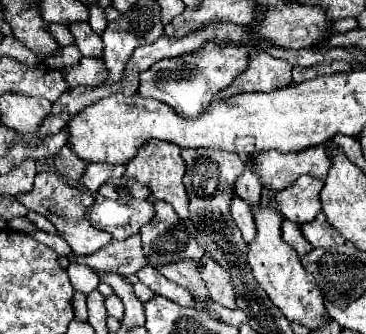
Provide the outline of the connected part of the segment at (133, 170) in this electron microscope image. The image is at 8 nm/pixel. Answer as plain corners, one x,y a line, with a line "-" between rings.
150,141
146,147
142,147
142,151
138,151
138,155
126,165
126,179
136,179
142,185
148,185
150,189
150,203
156,201
166,201
174,207
174,211
178,213
180,219
188,219
188,195
184,191
182,185
182,177
184,177
186,165
184,159
180,157
180,149
172,143
166,141

